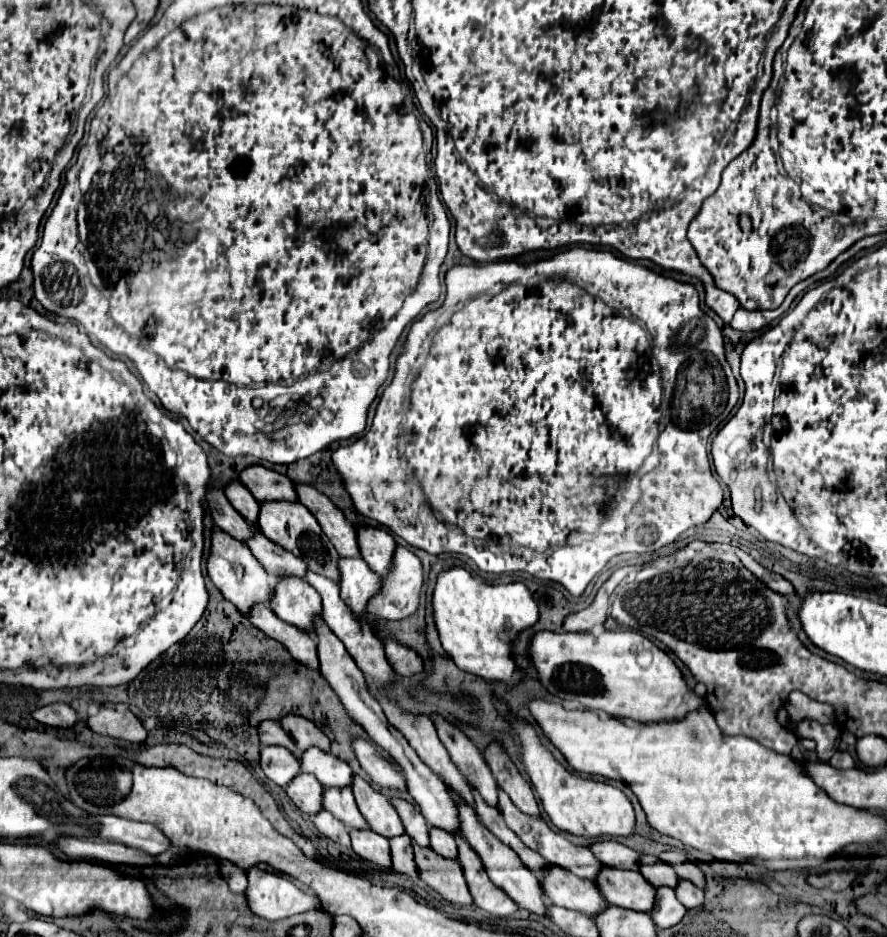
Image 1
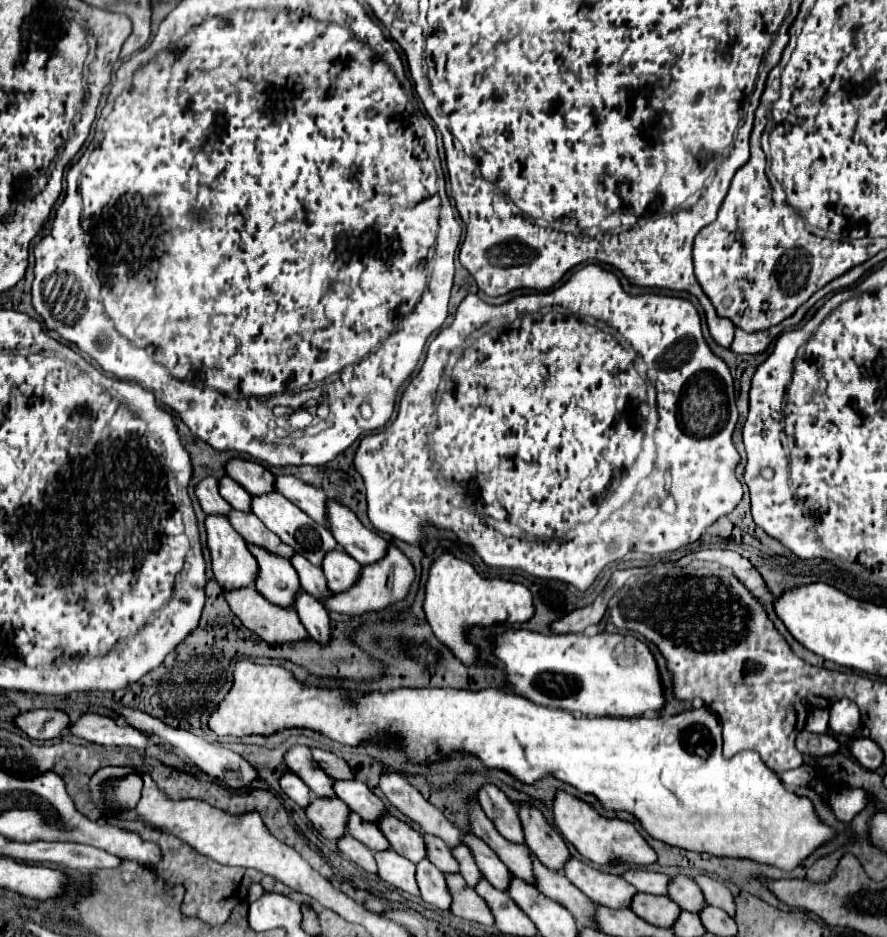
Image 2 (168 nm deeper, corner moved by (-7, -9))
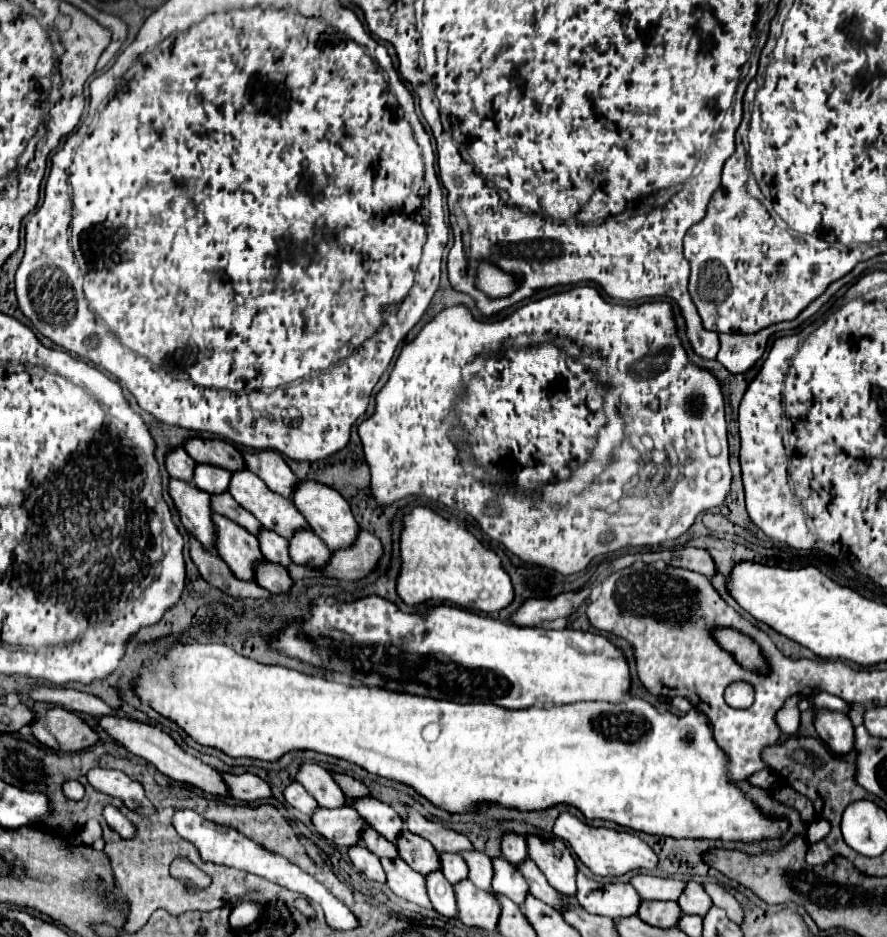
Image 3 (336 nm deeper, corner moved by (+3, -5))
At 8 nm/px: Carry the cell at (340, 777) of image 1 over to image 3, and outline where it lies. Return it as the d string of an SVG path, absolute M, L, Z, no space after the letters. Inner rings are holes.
M372 796L364 800L358 798L358 802L352 802L350 806L354 806L354 810L358 810L366 818L366 822L370 822L370 826L390 842L396 842L396 838L404 830L402 816L394 808Z

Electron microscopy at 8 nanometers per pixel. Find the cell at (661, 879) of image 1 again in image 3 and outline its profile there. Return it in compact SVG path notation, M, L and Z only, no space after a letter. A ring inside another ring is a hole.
M696 882L686 884L686 890L682 892L682 898L678 900L678 904L684 914L698 914L698 916L704 916L712 908L710 896Z

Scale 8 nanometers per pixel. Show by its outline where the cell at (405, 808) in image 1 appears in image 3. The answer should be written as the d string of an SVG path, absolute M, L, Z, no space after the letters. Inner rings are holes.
M440 854L442 858L442 874L450 884L458 884L468 878L468 866L460 854Z

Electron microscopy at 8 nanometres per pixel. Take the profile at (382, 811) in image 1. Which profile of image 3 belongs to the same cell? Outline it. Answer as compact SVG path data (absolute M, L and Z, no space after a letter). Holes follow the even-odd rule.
M408 830L402 832L402 836L396 842L400 858L416 872L428 876L430 872L440 870L440 854L426 842L424 838L418 838L416 834L410 834Z

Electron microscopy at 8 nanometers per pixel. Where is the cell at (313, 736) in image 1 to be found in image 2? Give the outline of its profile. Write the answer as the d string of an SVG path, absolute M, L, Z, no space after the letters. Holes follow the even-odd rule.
M312 748L312 756L316 758L316 762L322 766L322 770L330 778L334 778L334 780L352 780L354 778L348 762L338 758L336 754L332 754L328 750L322 750L322 748Z

